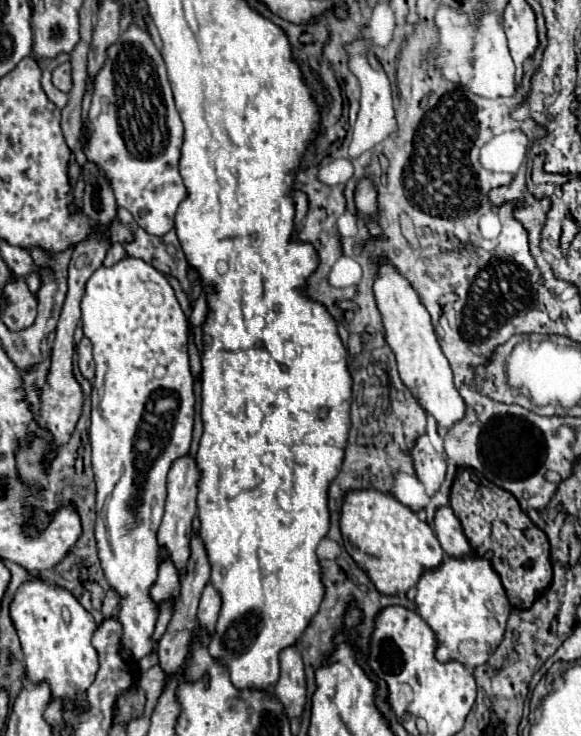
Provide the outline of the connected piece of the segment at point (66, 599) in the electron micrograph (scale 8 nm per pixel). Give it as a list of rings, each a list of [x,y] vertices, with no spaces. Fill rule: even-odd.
[[[31,579],[13,595],[9,617],[25,653],[27,677],[33,683],[49,681],[51,695],[63,697],[65,703],[83,699],[85,689],[93,683],[97,673],[97,651],[91,645],[97,623],[73,593],[63,587],[49,585],[45,579]]]

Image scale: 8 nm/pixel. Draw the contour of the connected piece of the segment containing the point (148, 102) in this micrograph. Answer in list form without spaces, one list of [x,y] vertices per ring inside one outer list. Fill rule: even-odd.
[[[131,23],[107,49],[105,65],[93,79],[93,99],[85,123],[83,151],[87,161],[95,163],[111,183],[117,205],[125,207],[139,227],[157,237],[163,237],[173,229],[175,211],[187,197],[187,189],[181,181],[181,175],[177,173],[177,157],[181,155],[181,117],[177,117],[177,109],[173,109],[173,93],[169,89],[163,57],[147,29],[137,23]]]

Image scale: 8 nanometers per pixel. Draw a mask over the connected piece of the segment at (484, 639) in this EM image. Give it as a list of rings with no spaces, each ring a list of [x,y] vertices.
[[[471,553],[465,561],[447,557],[437,569],[425,571],[417,583],[415,603],[419,615],[435,633],[437,659],[441,663],[459,661],[471,669],[487,663],[499,647],[505,637],[507,617],[511,613],[509,599],[499,575],[491,567],[489,557],[477,557],[475,553]]]

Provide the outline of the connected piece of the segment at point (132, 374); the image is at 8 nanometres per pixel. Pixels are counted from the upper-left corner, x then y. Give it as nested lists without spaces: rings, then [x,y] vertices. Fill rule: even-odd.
[[[127,257],[113,267],[99,267],[85,285],[81,299],[81,329],[93,345],[97,363],[93,383],[93,413],[91,413],[91,451],[93,471],[97,483],[97,547],[101,567],[109,585],[121,597],[121,625],[123,625],[123,657],[139,661],[157,643],[151,639],[157,621],[157,609],[149,601],[149,585],[157,579],[157,529],[163,519],[165,483],[171,463],[189,453],[193,433],[193,377],[187,355],[187,317],[175,297],[169,281],[153,269],[153,265]],[[159,369],[163,375],[159,377]]]

